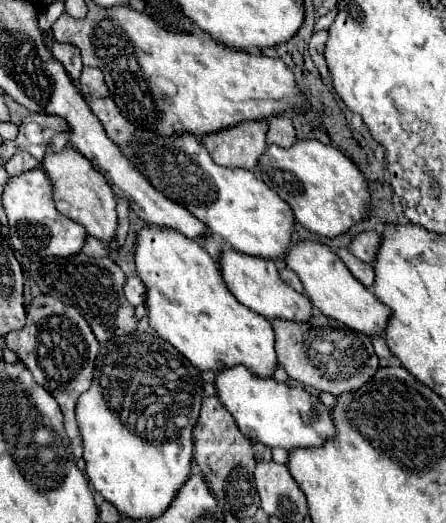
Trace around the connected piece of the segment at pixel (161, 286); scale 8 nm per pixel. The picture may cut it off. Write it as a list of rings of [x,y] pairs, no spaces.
[[[142,228],[136,246],[136,272],[148,290],[150,326],[196,368],[222,372],[224,368],[246,366],[258,378],[274,376],[278,358],[270,320],[248,310],[230,294],[220,264],[196,240],[168,228]]]

